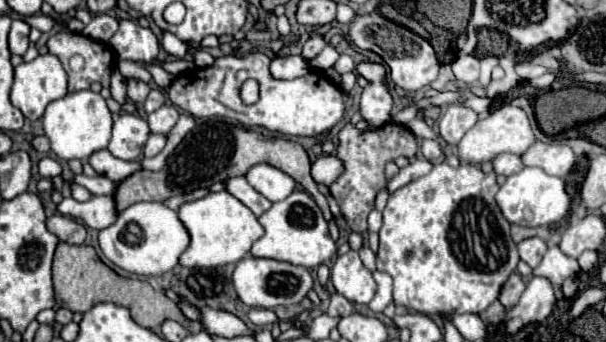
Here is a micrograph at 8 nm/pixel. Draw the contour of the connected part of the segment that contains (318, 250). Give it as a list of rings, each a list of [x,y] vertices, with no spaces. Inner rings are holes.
[[[294,190],[288,198],[274,202],[272,208],[264,212],[258,220],[264,226],[264,236],[252,244],[250,252],[256,258],[274,258],[296,266],[314,268],[330,260],[332,254],[336,254],[336,242],[330,238],[328,224],[320,208],[312,200],[312,196],[302,190]]]

